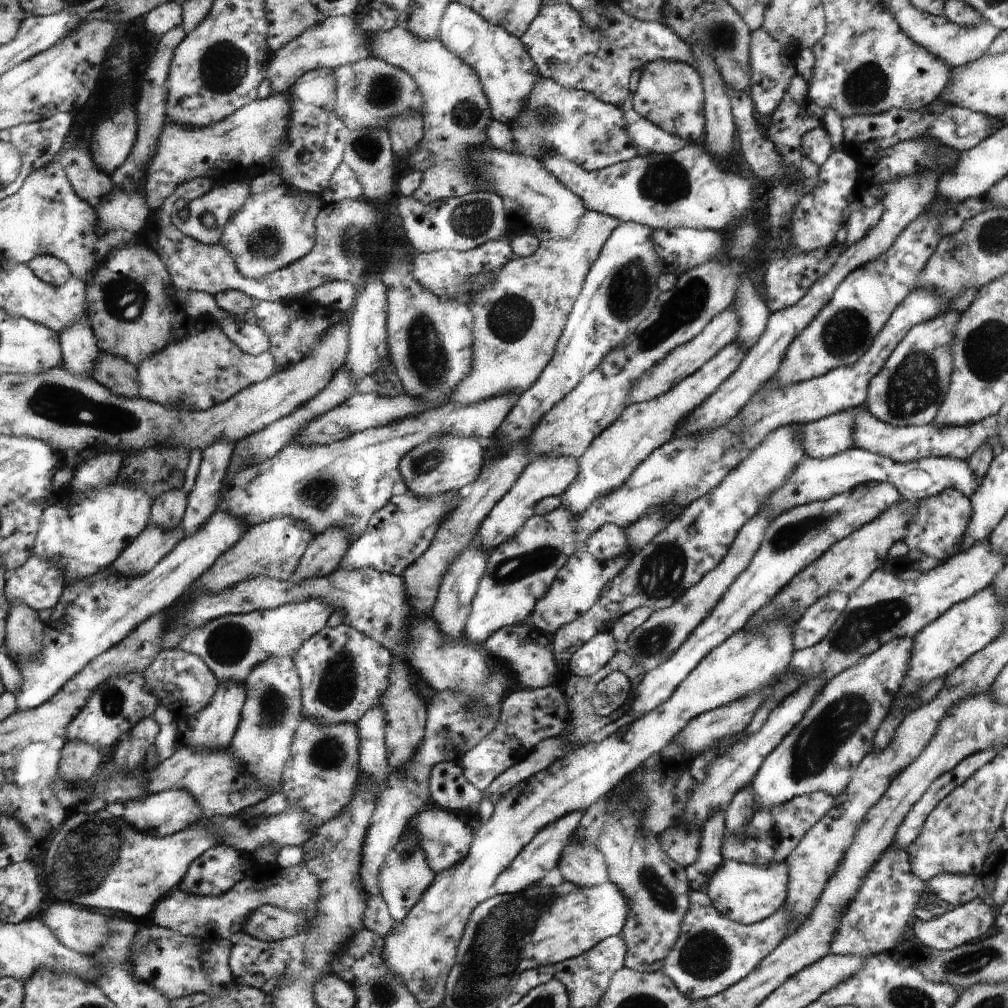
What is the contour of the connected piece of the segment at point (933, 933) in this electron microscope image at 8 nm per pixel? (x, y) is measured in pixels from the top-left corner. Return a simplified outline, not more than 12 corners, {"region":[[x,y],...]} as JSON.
{"region":[[982,897],[957,905],[913,933],[949,951],[990,934],[996,912]]}

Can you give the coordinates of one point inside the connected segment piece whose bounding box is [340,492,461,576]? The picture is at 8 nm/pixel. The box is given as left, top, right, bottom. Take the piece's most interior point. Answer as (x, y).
(397, 535)

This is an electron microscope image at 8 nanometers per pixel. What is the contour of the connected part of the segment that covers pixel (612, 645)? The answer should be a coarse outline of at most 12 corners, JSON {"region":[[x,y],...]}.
{"region":[[611,631],[577,647],[567,673],[594,676],[616,654]]}

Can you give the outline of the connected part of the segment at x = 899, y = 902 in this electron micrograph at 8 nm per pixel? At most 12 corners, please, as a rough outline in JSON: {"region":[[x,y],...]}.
{"region":[[893,843],[842,912],[831,953],[894,950],[926,884]]}

